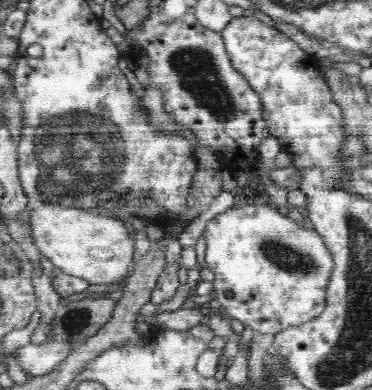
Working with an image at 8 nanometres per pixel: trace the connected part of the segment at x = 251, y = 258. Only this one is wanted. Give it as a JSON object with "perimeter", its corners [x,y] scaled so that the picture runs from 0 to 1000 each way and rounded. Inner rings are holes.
{"perimeter":[[[664,521],[645,531],[645,536],[618,533],[610,541],[602,541],[602,546],[583,549],[575,562],[565,562],[565,567],[556,569],[546,603],[556,626],[551,679],[578,708],[573,731],[581,769],[589,772],[594,787],[605,792],[602,808],[608,808],[616,821],[634,818],[634,823],[645,823],[656,836],[672,838],[688,859],[742,859],[742,854],[753,854],[755,846],[763,846],[774,836],[828,823],[833,815],[844,815],[852,805],[863,803],[868,785],[874,782],[874,741],[884,721],[895,669],[892,656],[884,651],[884,641],[876,638],[871,621],[866,621],[860,603],[841,595],[833,572],[831,582],[825,582],[825,577],[809,577],[806,572],[782,564],[774,554],[755,551],[731,521],[715,526]]]}

